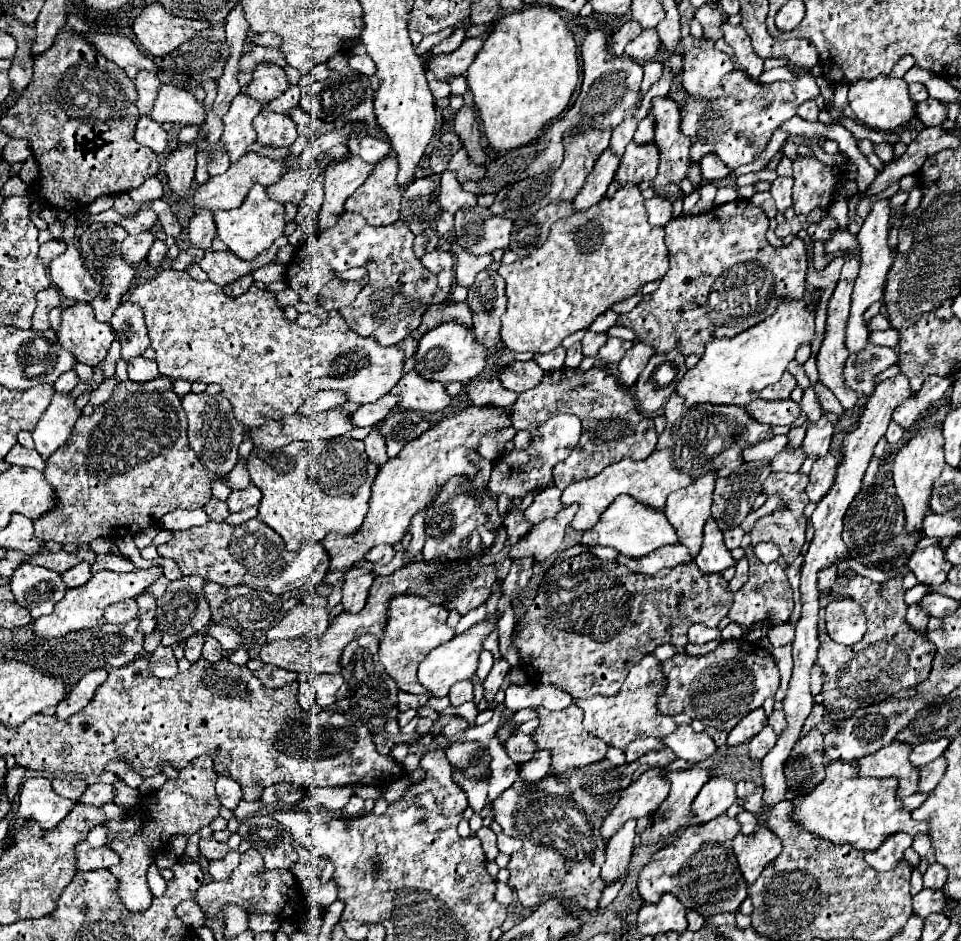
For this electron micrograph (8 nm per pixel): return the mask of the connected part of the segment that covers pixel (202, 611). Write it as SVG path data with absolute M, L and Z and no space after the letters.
M183 576L179 580L169 582L167 592L157 598L157 630L161 634L161 646L175 646L181 640L187 640L189 636L197 634L203 626L209 624L209 608L201 594L205 580L199 576Z

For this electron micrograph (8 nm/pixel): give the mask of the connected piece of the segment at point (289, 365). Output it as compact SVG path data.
M165 268L135 286L129 300L143 310L151 348L157 352L155 362L159 364L159 372L171 380L205 384L219 382L223 396L231 402L233 414L245 430L261 424L263 418L279 420L281 416L295 414L297 408L319 390L339 390L347 394L349 402L357 404L375 402L377 398L389 394L403 376L403 354L399 348L385 348L373 338L355 334L339 314L329 316L315 330L301 328L297 322L285 320L283 310L277 308L275 296L257 286L251 286L237 298L231 298L211 280L197 282L187 272Z

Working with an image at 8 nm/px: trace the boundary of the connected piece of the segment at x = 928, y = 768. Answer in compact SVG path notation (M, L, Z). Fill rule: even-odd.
M937 758L925 766L919 768L919 784L917 784L917 794L927 794L929 790L935 788L937 780L941 780L941 774L945 772L945 758Z

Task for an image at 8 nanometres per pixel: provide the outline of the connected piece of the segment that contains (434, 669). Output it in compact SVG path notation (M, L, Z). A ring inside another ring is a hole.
M499 612L493 616L487 616L483 622L475 624L473 628L469 628L465 634L459 634L455 638L451 638L449 642L445 642L443 646L437 646L435 650L431 650L419 664L419 682L427 688L427 692L431 696L443 698L449 694L449 688L459 682L459 680L469 680L475 670L477 670L477 658L481 648L481 642L485 640L485 636L495 628L495 622L499 618Z

